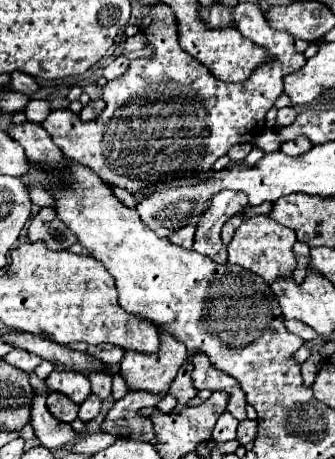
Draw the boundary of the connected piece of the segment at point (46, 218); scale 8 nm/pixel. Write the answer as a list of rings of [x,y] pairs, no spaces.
[[[42,207],[40,213],[32,217],[28,239],[32,243],[44,241],[46,247],[52,251],[64,251],[78,241],[78,237],[56,217],[56,211],[52,207]]]

